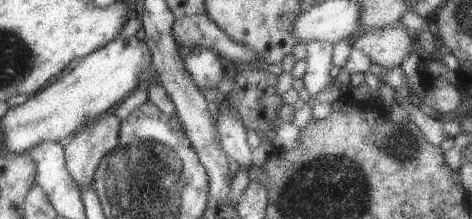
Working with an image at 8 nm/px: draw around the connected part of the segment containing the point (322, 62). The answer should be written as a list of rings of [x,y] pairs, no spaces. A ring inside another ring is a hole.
[[[312,42],[307,44],[308,68],[304,75],[305,87],[311,93],[311,99],[321,93],[323,89],[335,82],[331,76],[331,68],[335,67],[333,55],[335,55],[335,44],[331,42]]]

